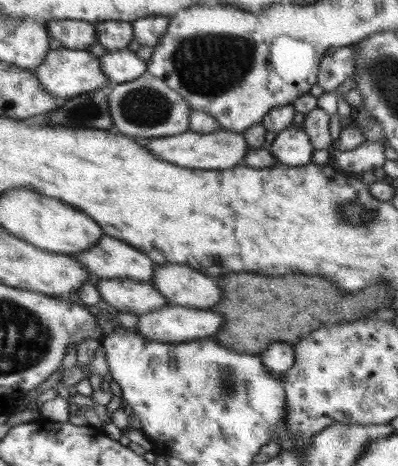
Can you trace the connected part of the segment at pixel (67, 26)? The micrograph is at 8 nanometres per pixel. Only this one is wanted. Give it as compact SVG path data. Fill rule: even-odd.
M48 20L45 26L50 37L61 41L63 48L85 50L96 43L97 28L93 22Z

